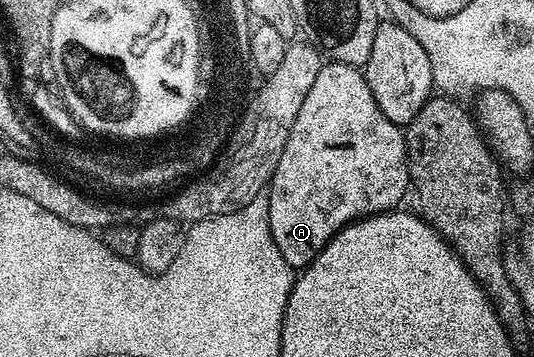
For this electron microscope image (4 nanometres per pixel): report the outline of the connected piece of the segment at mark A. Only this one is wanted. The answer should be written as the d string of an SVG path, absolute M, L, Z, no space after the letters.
M340 61L324 64L313 87L309 87L309 95L305 95L305 103L301 103L301 111L297 111L297 119L293 119L289 139L285 139L281 159L277 163L275 174L271 177L271 184L266 190L269 199L269 231L273 235L273 243L277 243L277 251L285 255L285 263L289 263L292 269L302 271L344 227L351 225L354 221L360 221L363 217L392 212L398 206L395 204L406 193L409 193L409 178L407 175L407 138L404 130L393 124L381 111L381 107L377 107L377 99L373 99L373 91L369 91L366 76L356 66L343 65Z

